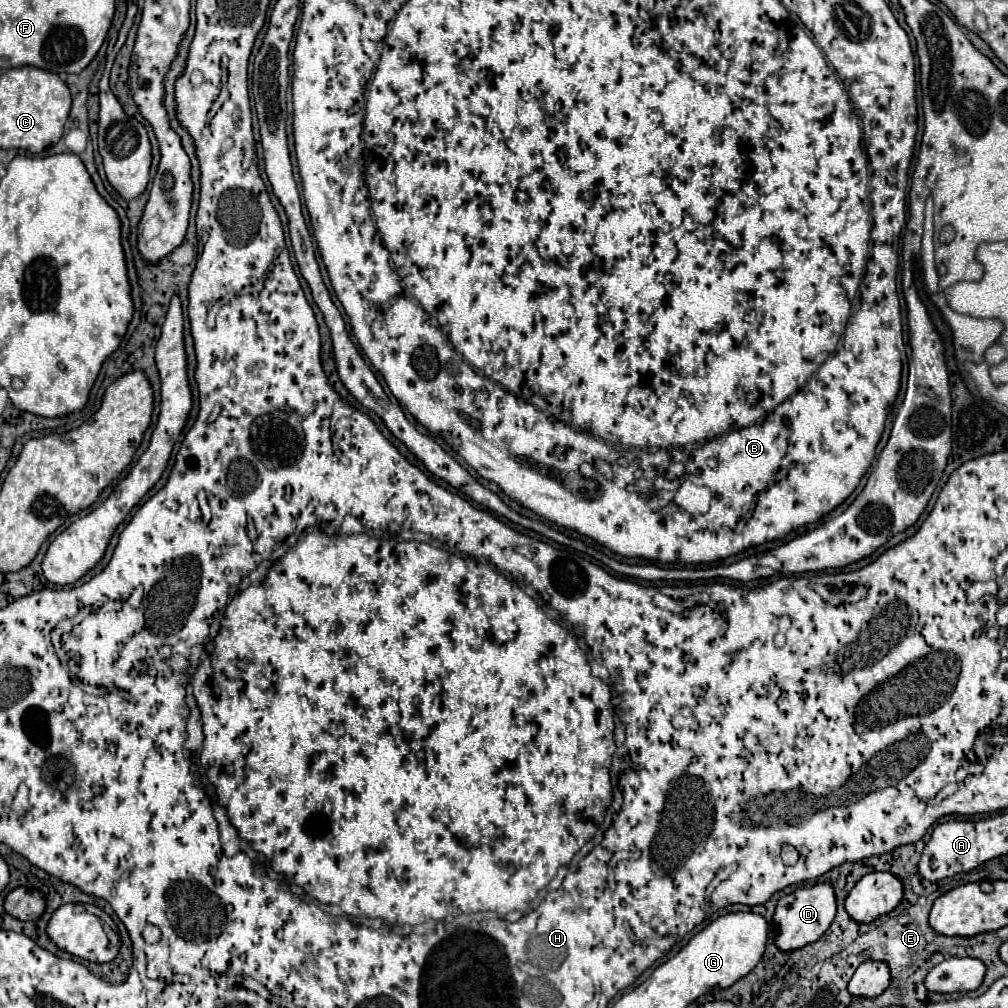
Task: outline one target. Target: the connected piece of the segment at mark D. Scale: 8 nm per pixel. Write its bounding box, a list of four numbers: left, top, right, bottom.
[773,884,835,952]

